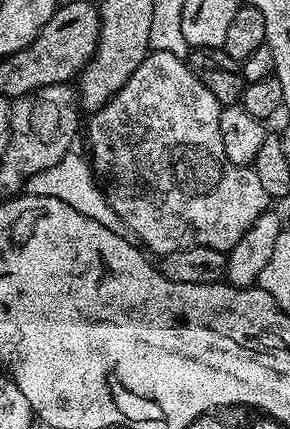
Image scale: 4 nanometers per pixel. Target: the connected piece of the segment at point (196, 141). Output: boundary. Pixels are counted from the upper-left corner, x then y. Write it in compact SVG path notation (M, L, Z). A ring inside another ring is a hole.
M152 50L142 66L130 74L126 86L115 92L101 108L95 109L89 120L87 117L86 136L88 132L92 143L90 163L97 173L103 176L104 172L108 179L106 195L110 206L119 214L125 229L133 232L131 235L149 253L157 252L157 257L194 246L227 253L238 238L254 226L257 218L269 211L270 198L266 190L262 190L255 167L243 168L226 158L220 129L221 107L181 57Z

